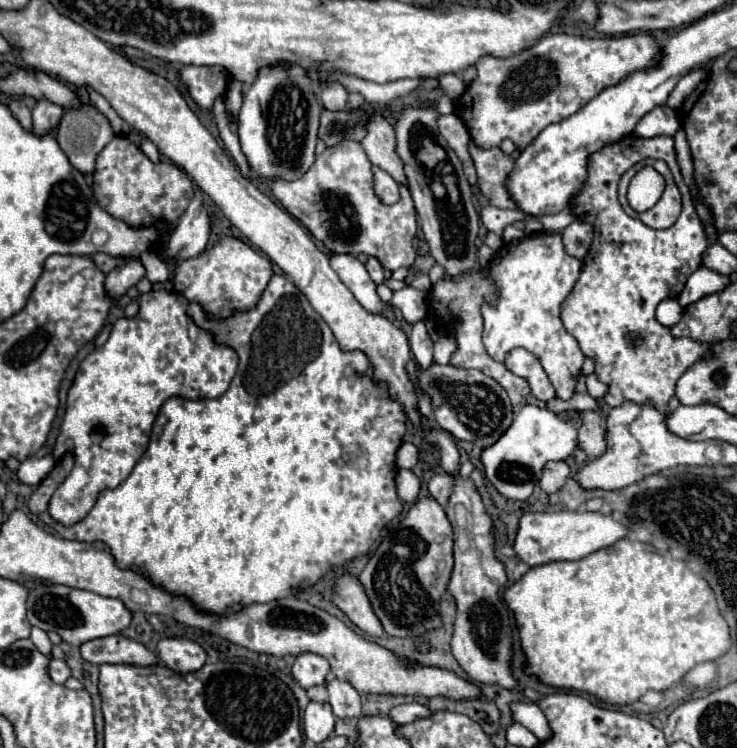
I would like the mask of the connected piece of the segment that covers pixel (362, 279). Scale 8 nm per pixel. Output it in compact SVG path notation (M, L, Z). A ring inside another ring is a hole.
M332 255L330 265L364 309L368 309L372 313L384 311L386 305L380 301L380 297L376 293L376 283L370 279L370 275L360 259L356 259L354 255Z

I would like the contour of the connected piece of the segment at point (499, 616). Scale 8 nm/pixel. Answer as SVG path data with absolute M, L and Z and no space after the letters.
M428 431L426 439L438 445L442 467L456 475L456 487L450 495L446 515L454 529L454 571L448 591L456 599L458 615L454 621L452 655L458 659L462 669L478 683L496 683L506 689L516 687L516 679L510 675L512 657L512 633L510 633L510 609L498 599L498 591L506 585L504 565L494 557L492 521L484 511L482 499L470 479L458 477L458 447L452 435L446 431Z

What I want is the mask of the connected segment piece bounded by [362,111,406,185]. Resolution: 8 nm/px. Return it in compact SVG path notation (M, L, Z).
M374 111L372 121L368 123L368 135L362 141L362 147L372 165L390 173L396 183L406 185L402 161L398 161L398 153L394 153L394 127L378 111Z

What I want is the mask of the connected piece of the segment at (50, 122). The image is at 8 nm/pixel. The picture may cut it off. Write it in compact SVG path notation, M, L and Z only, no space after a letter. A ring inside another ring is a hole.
M38 101L36 107L32 109L32 117L34 117L34 133L38 133L40 137L46 133L52 133L58 127L58 121L62 119L64 109L60 105L48 103L48 101Z

